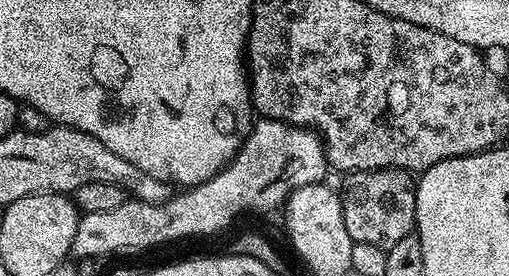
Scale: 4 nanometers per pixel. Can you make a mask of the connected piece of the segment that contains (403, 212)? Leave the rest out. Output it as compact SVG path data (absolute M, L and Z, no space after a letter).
M371 169L368 173L347 174L348 181L342 188L346 231L354 243L371 243L382 250L394 247L402 239L413 236L416 227L416 186L417 182L402 169Z

